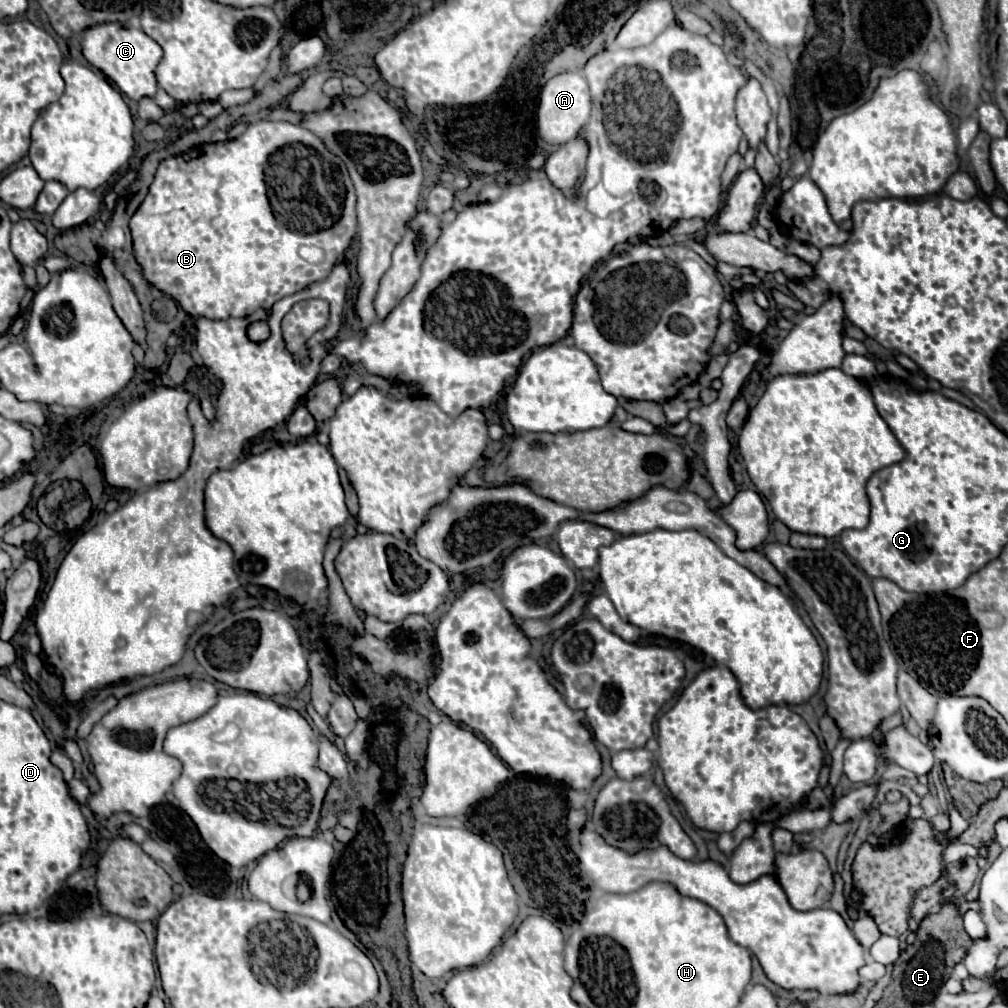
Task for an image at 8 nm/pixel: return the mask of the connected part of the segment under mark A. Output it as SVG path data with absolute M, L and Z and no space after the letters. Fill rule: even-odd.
M562 72L550 78L540 92L538 106L538 132L548 144L570 142L590 118L590 90L586 78L580 72Z

